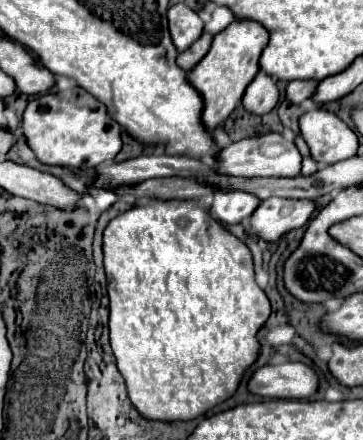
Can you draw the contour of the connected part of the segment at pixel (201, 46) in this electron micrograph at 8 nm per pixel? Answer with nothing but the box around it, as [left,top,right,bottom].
[177,32,213,72]

